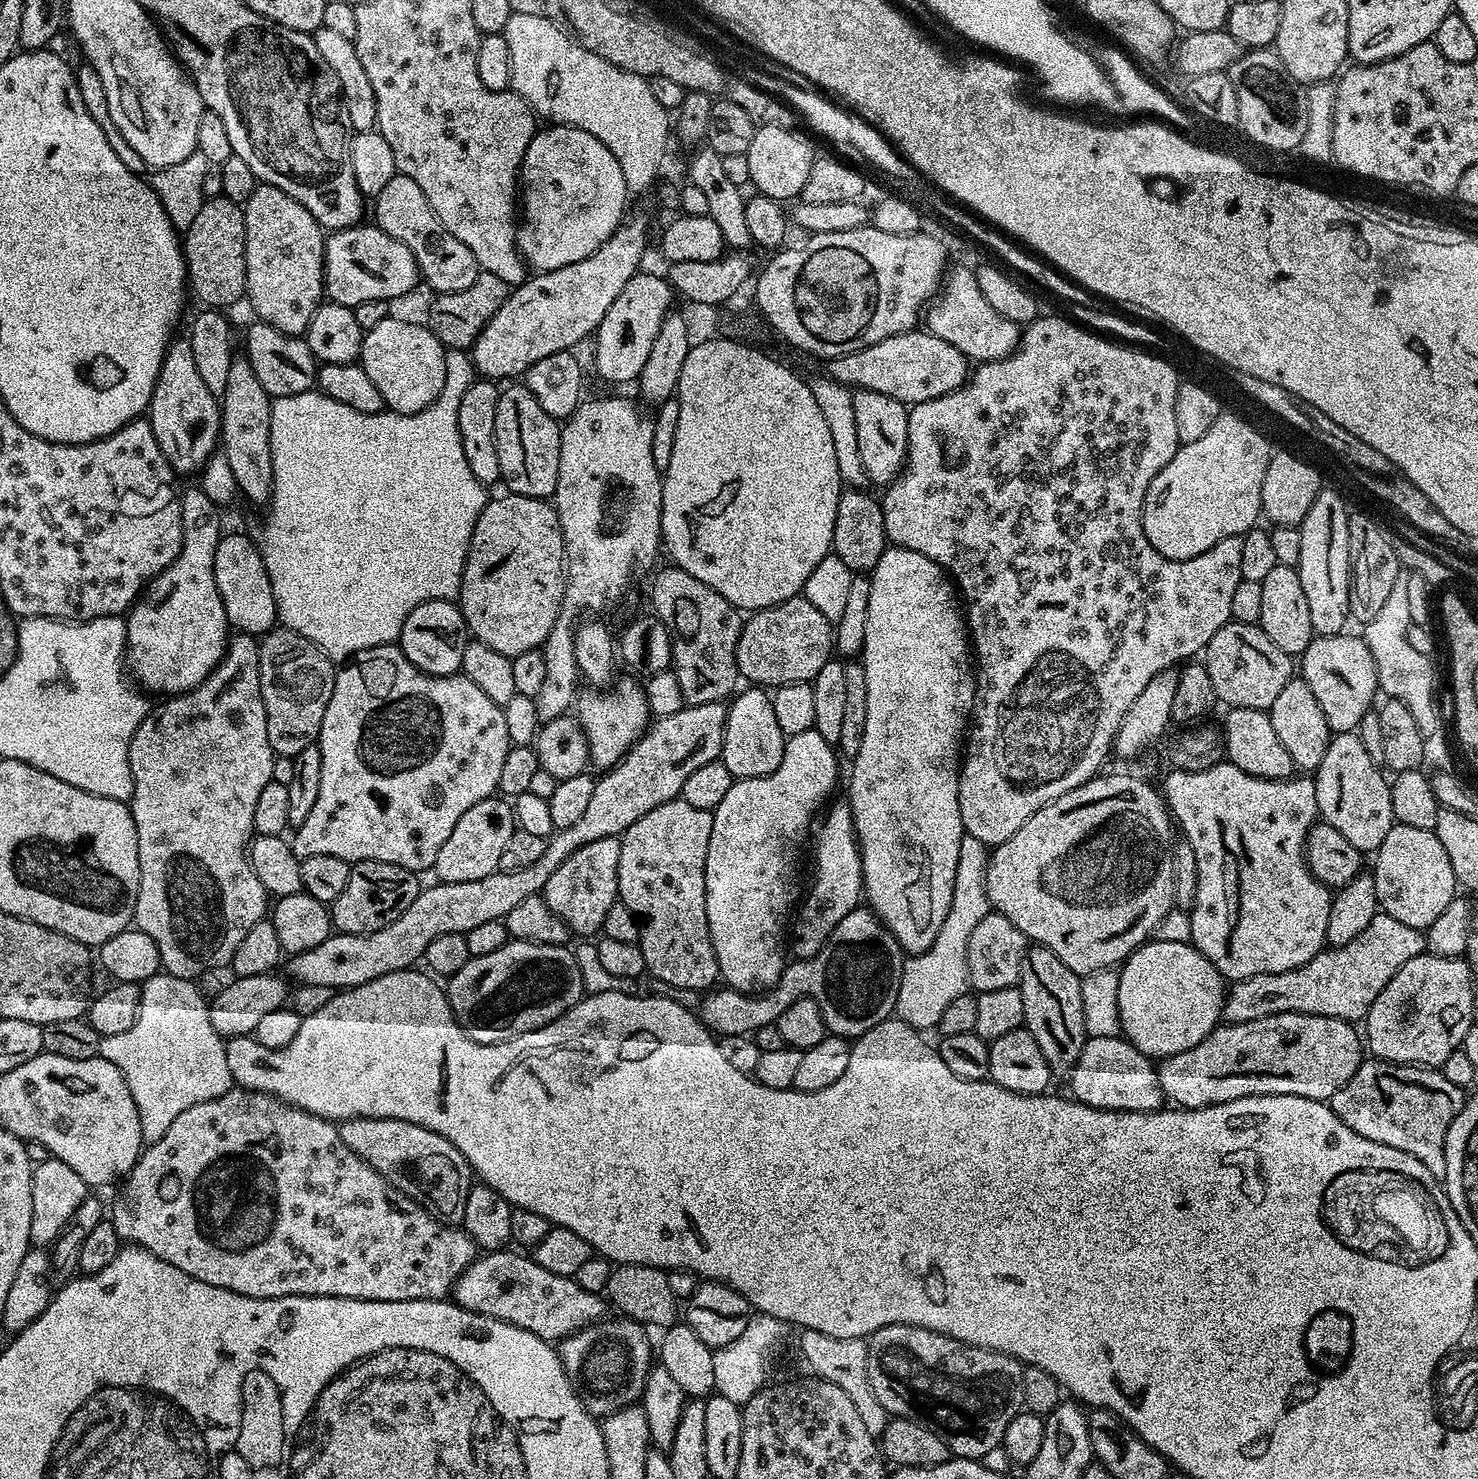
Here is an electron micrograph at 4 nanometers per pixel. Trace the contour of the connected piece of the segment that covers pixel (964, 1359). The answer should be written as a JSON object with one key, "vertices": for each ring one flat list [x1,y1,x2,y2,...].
{"vertices":[[891,1324,872,1333,867,1342,870,1386,874,1390,874,1398,882,1402,889,1417,901,1416,927,1428,935,1428,938,1438,948,1444,949,1453,956,1458,988,1458,984,1456,1003,1445,1006,1426,1010,1426,1010,1422,1024,1408,1022,1378,1025,1365,1019,1360,989,1348,963,1344,946,1334,913,1324]]}

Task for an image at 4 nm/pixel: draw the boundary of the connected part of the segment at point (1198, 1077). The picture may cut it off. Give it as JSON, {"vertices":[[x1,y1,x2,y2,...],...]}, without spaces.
{"vertices":[[1297,1012,1274,1014,1266,1018,1258,1018,1254,1022,1242,1022,1241,1024,1224,1022,1217,1026,1206,1038,1202,1038,1202,1042,1198,1042,1198,1046,1190,1046,1190,1050,1182,1050,1182,1054,1163,1057,1159,1061,1156,1070,1158,1082,1162,1086,1165,1097,1173,1105,1183,1109,1205,1108,1206,1106,1214,1106,1215,1104,1234,1102,1238,1098,1250,1098,1251,1096,1301,1096,1302,1098,1328,1102,1331,1101,1332,1095,1335,1092,1342,1090,1342,1086,1346,1086,1346,1082,1350,1082,1350,1078,1354,1078,1354,1074,1360,1069,1362,1063,1362,1055,1360,1056,1360,1048,1362,1052,1362,1036,1357,1029,1356,1033,1352,1028,1355,1027,1347,1020,1330,1018,1329,1016,1315,1016,1314,1014,1298,1014]]}

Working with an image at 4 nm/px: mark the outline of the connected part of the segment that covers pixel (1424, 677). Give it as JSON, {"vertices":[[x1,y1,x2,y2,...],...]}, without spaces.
{"vertices":[[1402,570,1398,574,1398,578,1394,582,1394,587,1391,588,1385,604,1382,605,1382,611,1371,622,1363,625,1362,638,1366,642,1370,654,1374,654,1374,666,1378,670,1378,682,1380,683,1379,691,1389,700,1402,702,1402,706,1406,706,1406,710,1410,710,1410,714,1414,714,1414,722,1418,722,1418,730,1422,734,1425,761,1429,765,1432,763,1433,769,1444,770,1449,767,1448,740,1450,744,1450,732,1446,727,1445,713,1443,716,1440,713,1439,706,1436,705,1436,668,1432,665,1432,662,1434,662,1433,657,1418,654,1418,650,1414,650,1414,646,1410,646,1408,631,1412,629,1413,623,1412,592,1408,589,1408,572]]}

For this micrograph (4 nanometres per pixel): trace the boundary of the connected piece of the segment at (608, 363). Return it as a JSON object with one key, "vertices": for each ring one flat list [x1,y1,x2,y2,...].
{"vertices":[[647,270,637,272,626,286,622,286,622,294,610,302,610,310,606,310,606,318,596,327,596,372,604,380,612,384,624,384,627,380,635,381,649,357,650,346,658,335,656,325,656,280]]}

